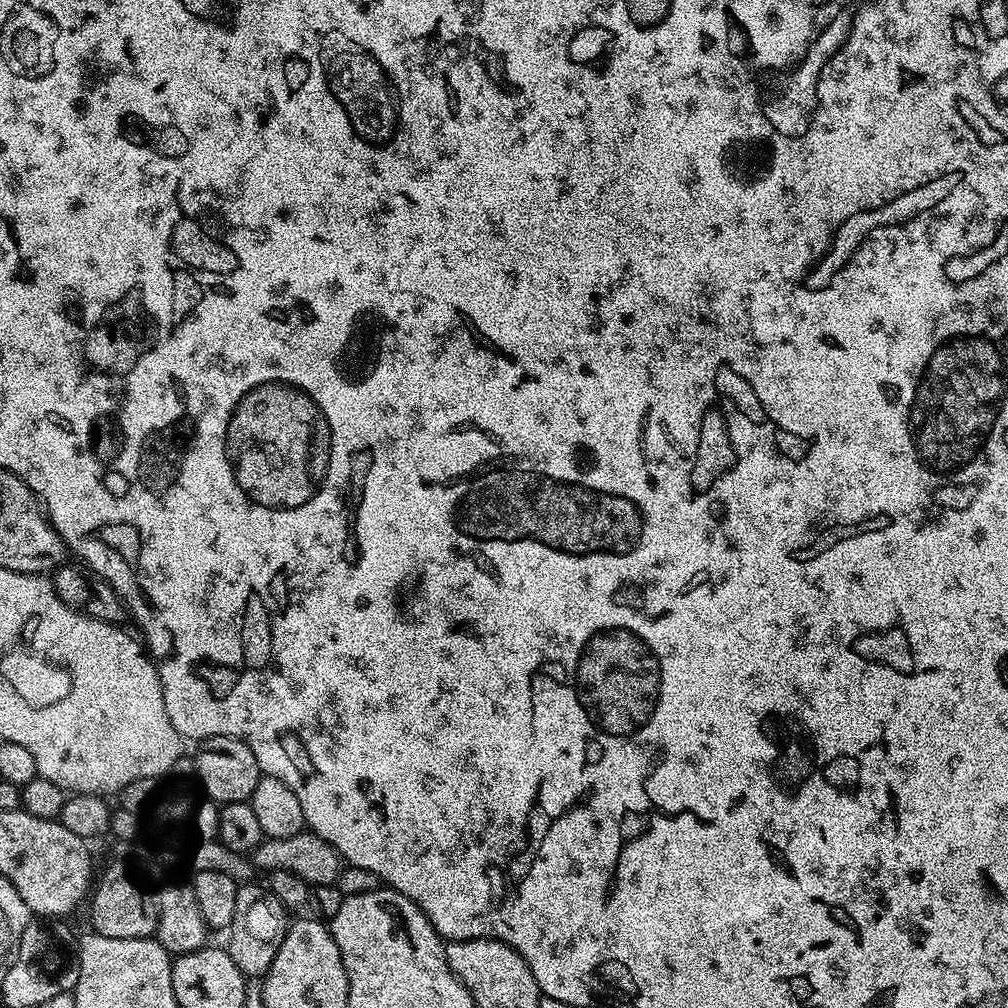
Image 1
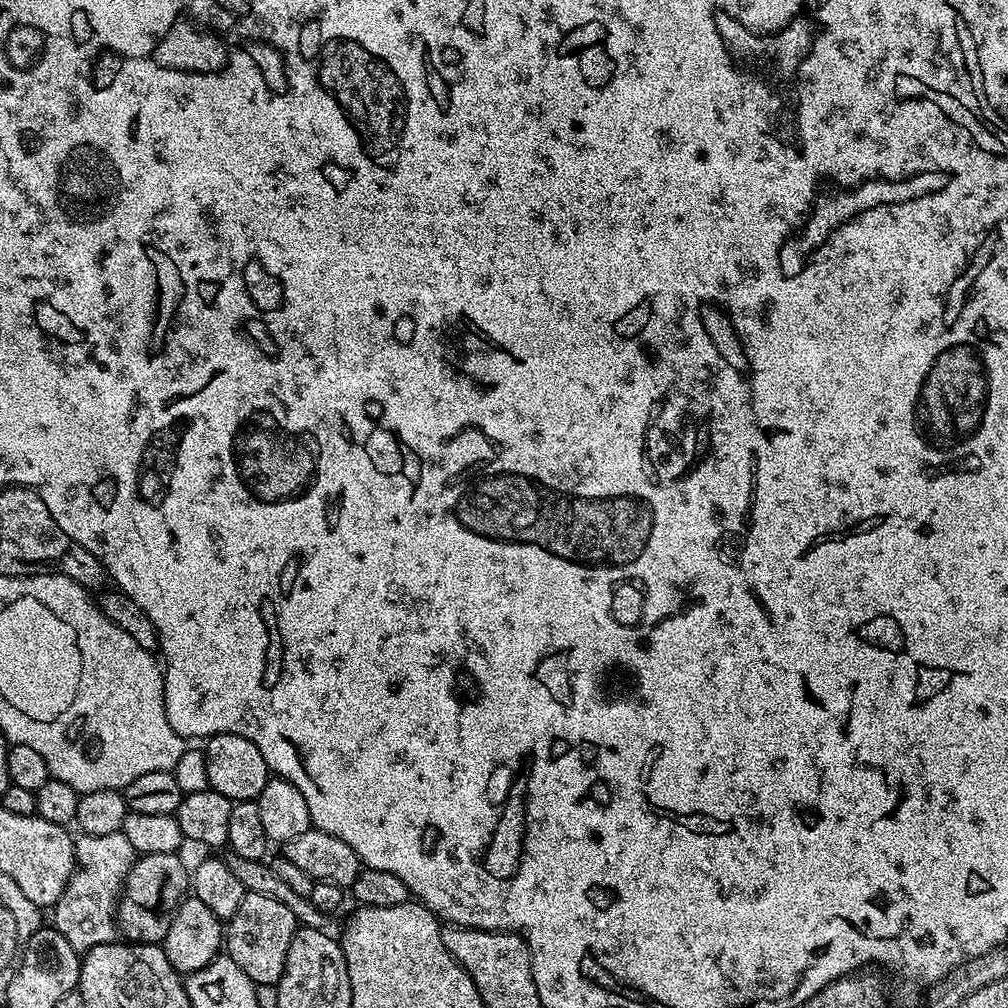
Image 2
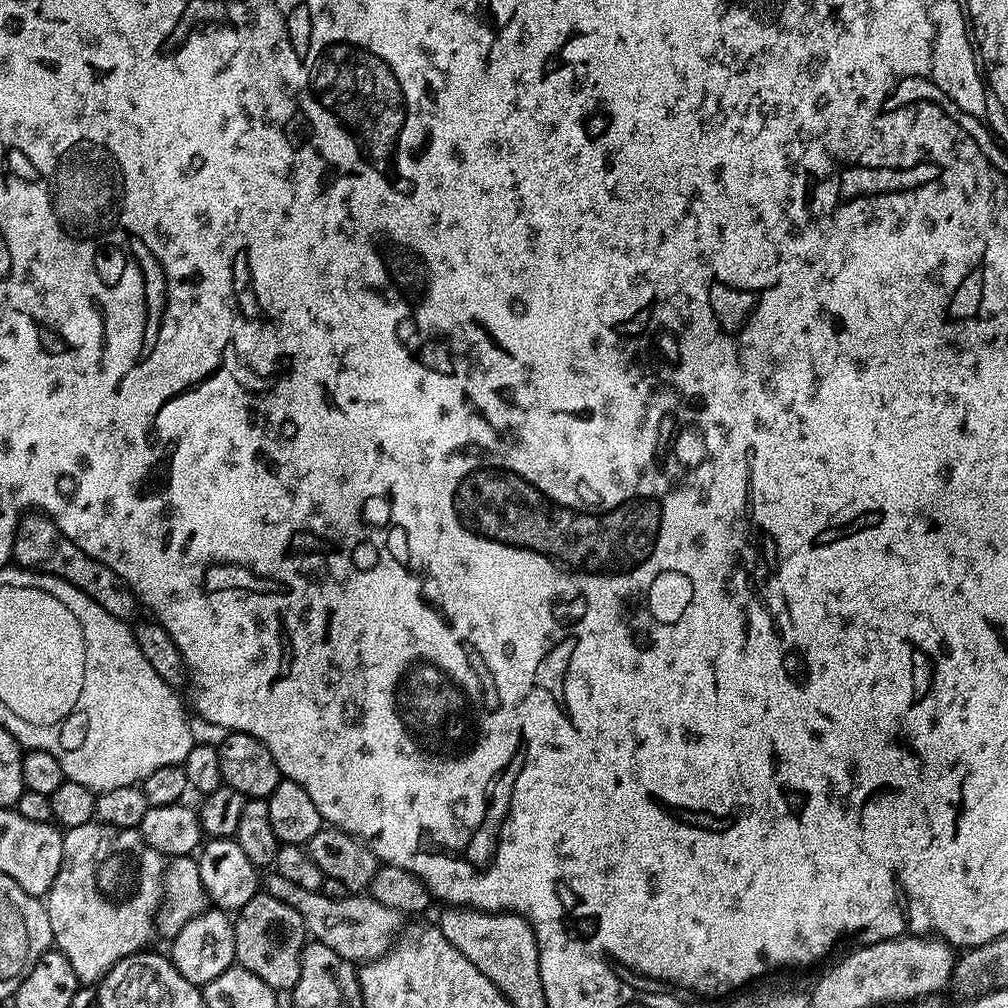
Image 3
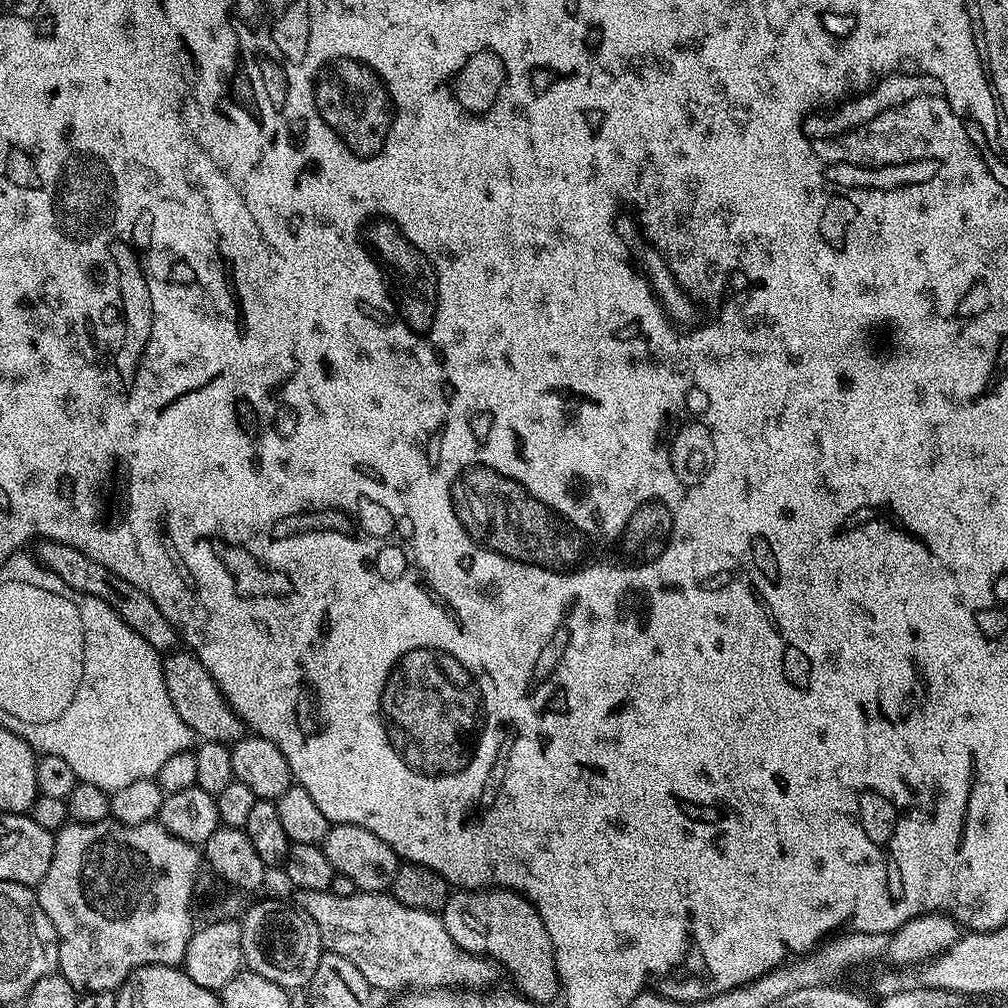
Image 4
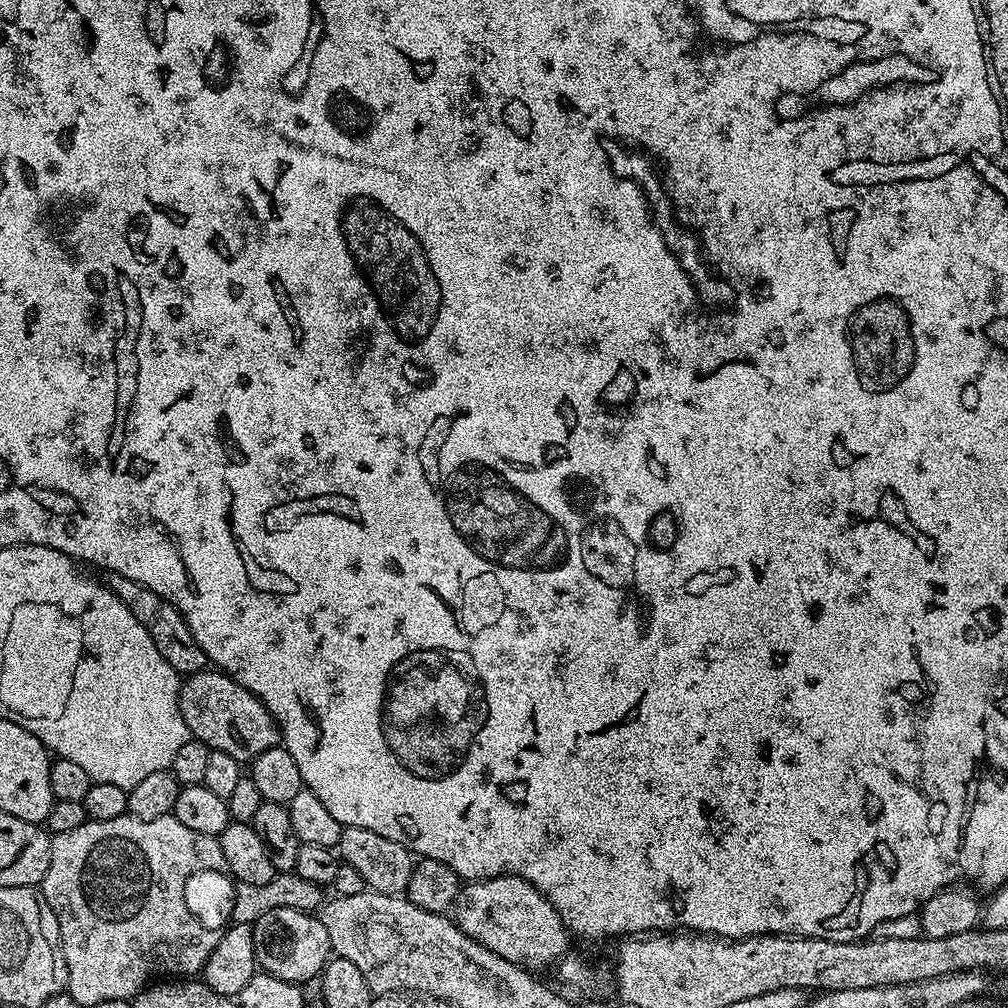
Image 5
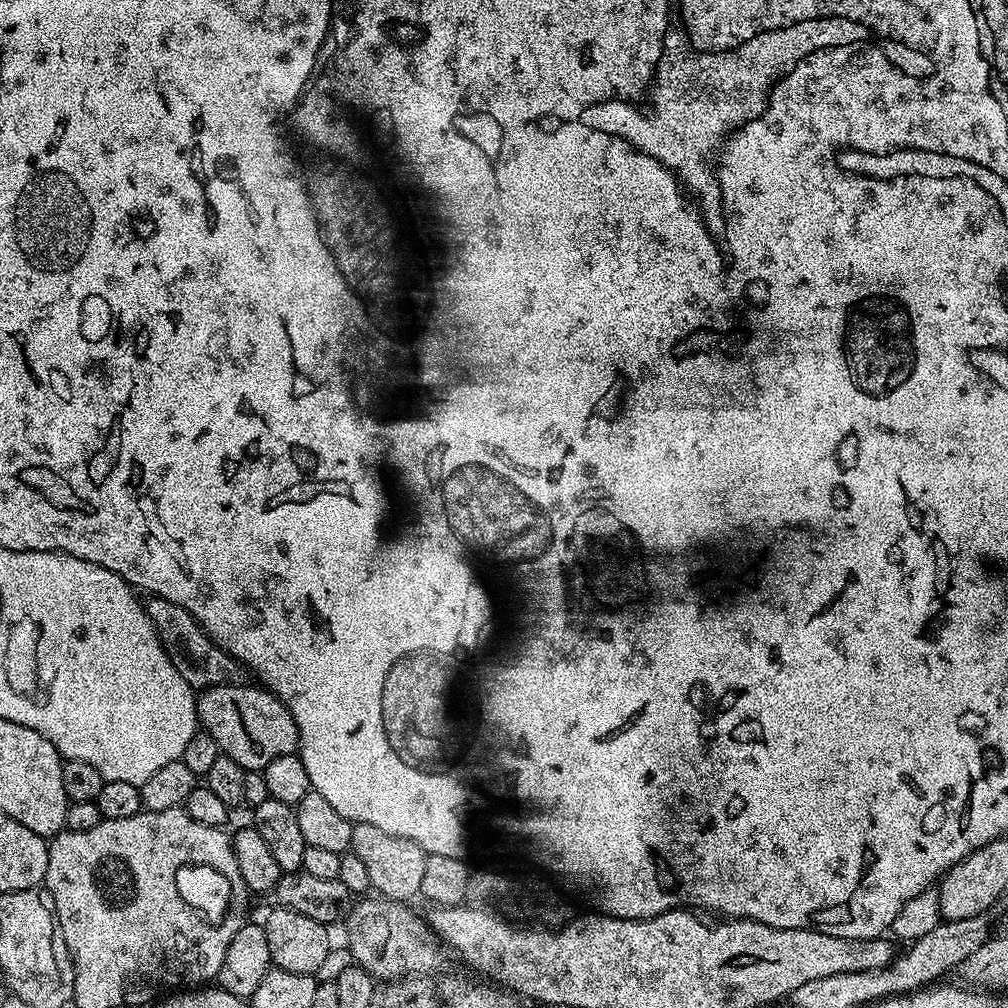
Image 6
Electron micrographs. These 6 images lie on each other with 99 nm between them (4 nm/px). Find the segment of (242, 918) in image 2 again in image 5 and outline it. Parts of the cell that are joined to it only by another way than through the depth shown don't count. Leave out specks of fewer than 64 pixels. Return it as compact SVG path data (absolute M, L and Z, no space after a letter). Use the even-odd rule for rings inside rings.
M288 908L272 909L251 925L259 971L269 972L274 978L303 986L308 979L323 973L333 955L330 934L319 915L311 912Z

